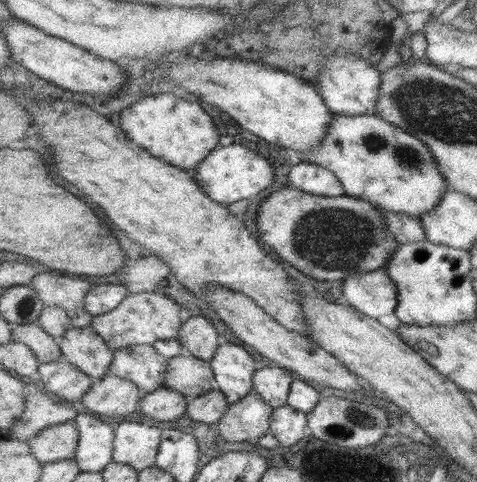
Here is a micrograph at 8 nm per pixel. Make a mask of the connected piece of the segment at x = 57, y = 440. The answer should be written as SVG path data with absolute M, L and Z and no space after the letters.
M73 420L42 430L37 436L30 438L28 443L35 457L45 465L59 460L76 459L79 441L78 422Z

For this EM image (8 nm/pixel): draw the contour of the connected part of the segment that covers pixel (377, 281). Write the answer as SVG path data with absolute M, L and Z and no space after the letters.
M386 268L355 273L342 281L343 301L371 318L395 314L398 305L397 285Z

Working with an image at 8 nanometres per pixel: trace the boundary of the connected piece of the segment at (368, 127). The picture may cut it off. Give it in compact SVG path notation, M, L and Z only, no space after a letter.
M337 113L330 122L328 133L322 143L313 150L303 151L301 158L302 161L333 170L342 182L347 195L366 199L367 202L374 203L381 209L405 213L417 218L422 218L427 211L433 210L440 203L446 190L452 189L440 173L439 164L431 149L420 138L382 118L369 116L369 114L351 117Z

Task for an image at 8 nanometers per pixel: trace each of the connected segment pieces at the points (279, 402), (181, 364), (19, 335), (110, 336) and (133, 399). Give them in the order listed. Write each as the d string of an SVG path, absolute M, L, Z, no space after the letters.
M259 365L254 374L254 392L259 393L275 409L285 406L295 377L292 372L277 365Z
M188 353L173 357L168 361L166 387L173 388L187 396L189 400L203 396L211 390L220 390L210 361Z
M39 323L13 325L13 338L34 350L42 363L64 359L58 339L51 336Z
M138 292L129 293L117 309L94 317L91 325L116 350L133 345L152 345L158 340L177 339L185 318L184 308L174 298L157 292Z
M109 373L93 381L83 404L97 416L127 416L137 410L143 395L135 382Z

